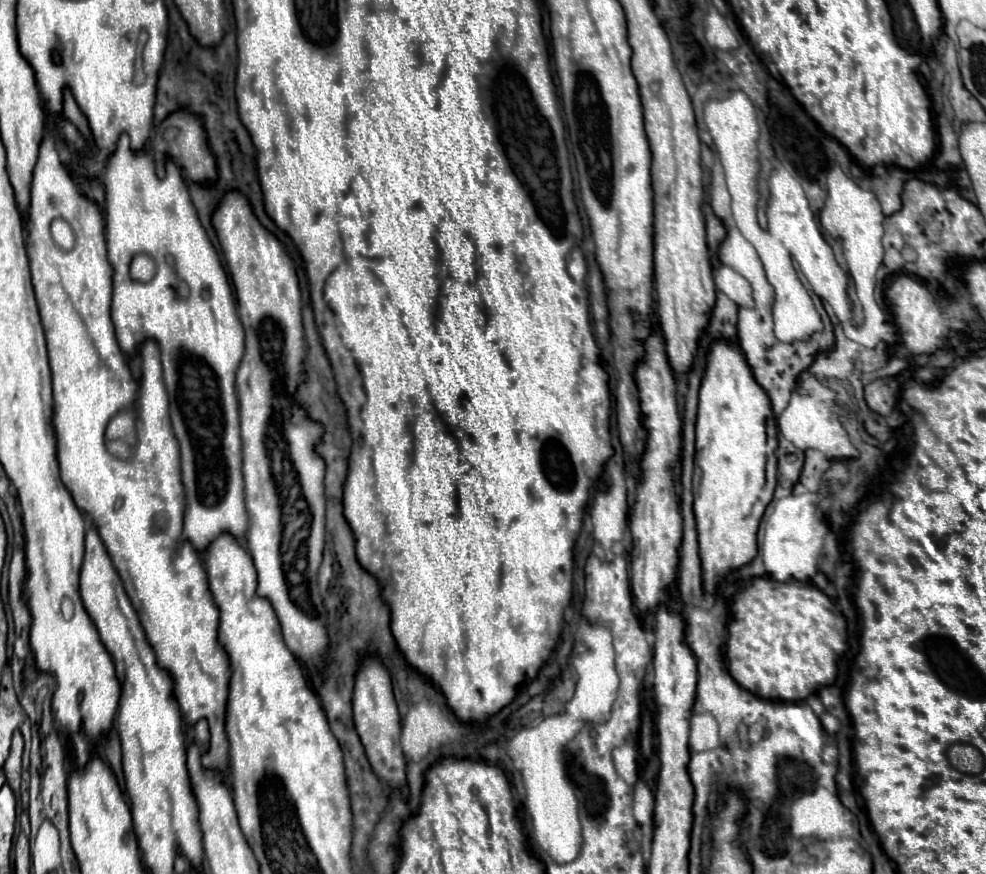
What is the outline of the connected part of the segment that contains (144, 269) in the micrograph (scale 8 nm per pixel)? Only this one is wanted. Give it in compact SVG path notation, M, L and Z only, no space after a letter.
M134 255L130 261L130 277L132 279L146 279L150 281L154 277L154 261L148 255Z

